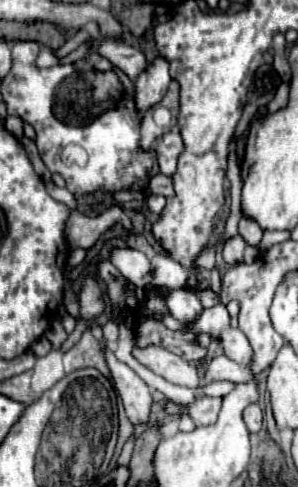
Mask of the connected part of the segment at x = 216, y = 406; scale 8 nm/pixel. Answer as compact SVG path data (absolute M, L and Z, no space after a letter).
M200 397L188 407L188 415L198 427L212 425L220 413L220 405L222 397Z

